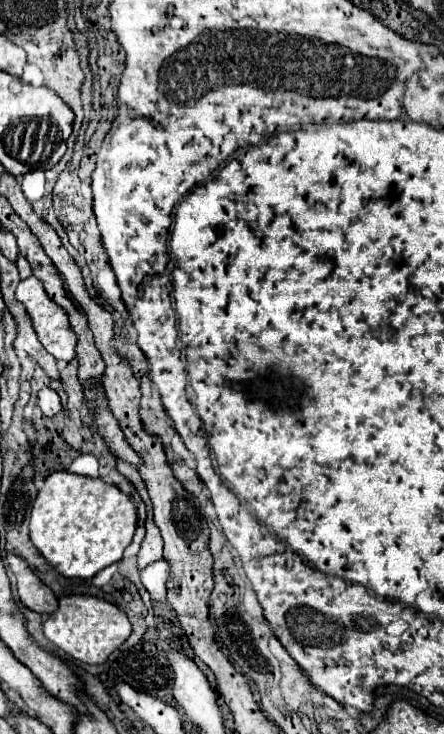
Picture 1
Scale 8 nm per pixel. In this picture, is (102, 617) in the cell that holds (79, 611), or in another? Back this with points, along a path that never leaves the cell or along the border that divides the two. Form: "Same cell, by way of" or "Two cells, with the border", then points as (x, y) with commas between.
Same cell, by way of (96, 614)

